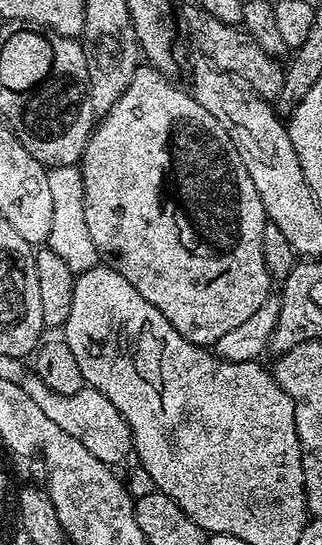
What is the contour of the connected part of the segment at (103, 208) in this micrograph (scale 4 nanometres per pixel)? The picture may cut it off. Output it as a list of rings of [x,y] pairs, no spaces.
[[[144,64],[139,67],[130,80],[126,92],[118,96],[118,104],[110,108],[110,112],[103,115],[95,123],[92,135],[88,137],[88,143],[84,149],[84,157],[78,165],[84,181],[84,199],[86,200],[86,228],[90,228],[90,237],[94,239],[94,248],[98,248],[103,265],[108,266],[114,272],[126,276],[130,284],[134,284],[135,290],[142,295],[142,300],[150,300],[166,320],[174,324],[174,328],[186,340],[190,340],[195,346],[211,347],[226,332],[234,332],[238,324],[243,324],[273,293],[274,279],[268,273],[264,263],[262,252],[262,236],[266,225],[264,205],[258,196],[258,188],[254,188],[254,180],[250,180],[250,172],[246,172],[246,164],[242,164],[242,156],[230,144],[230,136],[226,136],[226,128],[198,104],[187,89],[179,90],[165,75],[151,66]]]

